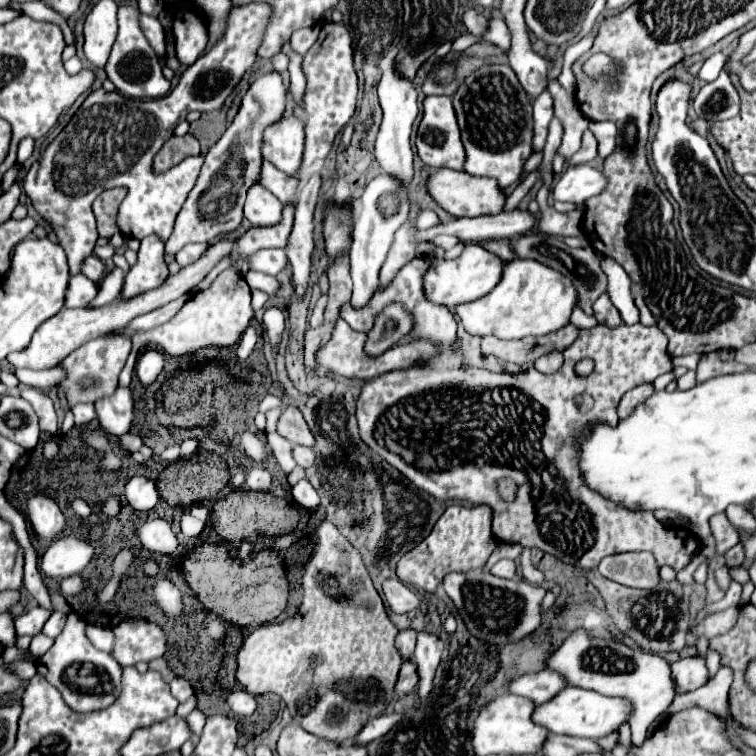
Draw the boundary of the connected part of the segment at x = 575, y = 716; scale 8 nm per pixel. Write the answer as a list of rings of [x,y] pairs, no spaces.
[[[576,686],[562,688],[558,696],[544,704],[536,704],[532,720],[534,724],[540,724],[552,734],[566,734],[566,736],[580,736],[580,738],[602,738],[622,726],[622,722],[628,720],[630,714],[630,704],[622,698],[608,698],[592,690],[582,690]]]

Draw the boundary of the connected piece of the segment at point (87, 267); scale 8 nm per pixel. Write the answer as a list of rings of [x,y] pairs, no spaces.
[[[90,256],[84,264],[82,264],[82,274],[86,274],[92,282],[102,282],[104,274],[106,274],[106,268],[104,268],[104,262],[98,258],[98,256]]]

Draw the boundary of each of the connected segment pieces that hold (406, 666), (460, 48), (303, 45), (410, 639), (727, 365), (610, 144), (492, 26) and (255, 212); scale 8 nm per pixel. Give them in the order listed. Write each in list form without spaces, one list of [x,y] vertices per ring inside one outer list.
[[[404,660],[402,668],[400,668],[400,676],[396,682],[396,692],[398,694],[410,694],[414,690],[414,686],[418,684],[418,670],[414,660]]]
[[[464,34],[464,36],[458,36],[454,42],[452,42],[452,52],[464,52],[466,48],[470,48],[474,42],[478,42],[480,38],[474,38],[472,34]]]
[[[310,26],[310,28],[300,28],[296,30],[292,36],[290,36],[290,44],[292,44],[292,50],[296,50],[298,54],[306,54],[310,50],[310,46],[316,42],[318,38],[318,32],[320,32],[320,26]]]
[[[400,630],[396,636],[396,648],[404,658],[410,658],[414,654],[414,644],[416,644],[416,630]]]
[[[710,352],[710,354],[702,354],[698,368],[696,368],[696,380],[706,382],[710,378],[716,376],[724,376],[724,374],[736,374],[736,372],[744,372],[748,370],[746,366],[734,362],[734,360],[722,360],[718,352]]]
[[[612,121],[590,122],[589,129],[598,140],[598,156],[604,160],[614,152],[616,145],[616,125]]]
[[[492,18],[488,24],[488,32],[482,36],[482,40],[492,42],[500,46],[504,52],[510,50],[510,30],[506,28],[506,22],[502,18]]]
[[[254,184],[248,192],[244,216],[252,226],[274,226],[282,220],[282,204],[260,184]]]

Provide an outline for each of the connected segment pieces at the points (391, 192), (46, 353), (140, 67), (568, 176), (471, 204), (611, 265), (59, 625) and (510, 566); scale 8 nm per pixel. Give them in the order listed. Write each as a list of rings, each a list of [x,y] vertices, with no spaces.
[[[380,174],[366,186],[360,202],[362,202],[362,212],[360,212],[358,224],[354,226],[352,248],[350,248],[350,262],[352,262],[350,274],[352,274],[352,282],[354,282],[354,292],[352,292],[350,304],[356,310],[364,308],[370,302],[370,298],[374,296],[374,292],[378,290],[378,272],[386,260],[388,248],[394,240],[394,232],[408,220],[410,194],[394,178]]]
[[[222,238],[220,242],[212,244],[200,260],[196,260],[194,264],[182,268],[178,274],[168,276],[166,282],[164,282],[160,288],[154,288],[154,290],[150,290],[150,292],[142,292],[142,294],[138,294],[138,296],[134,296],[134,298],[122,298],[122,300],[110,302],[110,304],[100,306],[100,308],[94,308],[94,310],[90,310],[90,308],[76,308],[76,310],[62,308],[62,312],[58,312],[58,316],[52,316],[50,320],[46,320],[46,322],[38,328],[38,332],[34,332],[32,342],[28,344],[28,348],[10,354],[10,356],[8,356],[8,362],[10,362],[14,368],[32,368],[32,370],[46,370],[46,368],[58,366],[72,350],[76,350],[78,346],[86,344],[88,340],[94,340],[94,338],[98,338],[98,336],[106,336],[106,334],[110,334],[110,332],[114,332],[114,330],[120,330],[120,328],[124,328],[130,320],[134,320],[136,316],[142,316],[142,314],[146,314],[146,312],[150,312],[150,310],[156,310],[156,308],[160,308],[160,306],[164,306],[164,304],[176,300],[176,298],[182,296],[182,294],[188,294],[188,292],[214,268],[216,262],[232,250],[232,246],[234,246],[234,240]]]
[[[124,4],[118,8],[118,36],[112,46],[112,54],[104,66],[108,80],[116,86],[122,96],[130,98],[162,98],[170,92],[170,82],[162,74],[162,66],[158,62],[156,52],[148,44],[142,28],[140,28],[140,10],[136,4]]]
[[[590,164],[570,166],[552,188],[552,198],[558,202],[584,204],[590,196],[596,196],[606,186],[606,178]]]
[[[436,168],[426,180],[426,190],[440,208],[444,208],[448,214],[452,214],[456,218],[502,212],[502,206],[504,206],[504,200],[506,200],[502,190],[498,188],[498,184],[494,180],[474,178],[466,172],[456,172],[456,170],[450,170],[450,168]]]
[[[602,258],[602,270],[608,276],[608,296],[618,308],[624,324],[638,324],[638,308],[630,292],[630,276],[612,258]]]
[[[52,612],[52,616],[48,618],[48,622],[44,624],[44,634],[46,636],[50,636],[50,638],[56,638],[60,632],[62,632],[62,628],[64,628],[64,624],[66,624],[66,614],[62,614],[62,612]]]
[[[502,558],[502,560],[498,560],[498,562],[490,568],[490,572],[492,572],[494,576],[500,576],[500,578],[514,578],[514,574],[516,574],[516,564],[514,564],[514,560]]]

